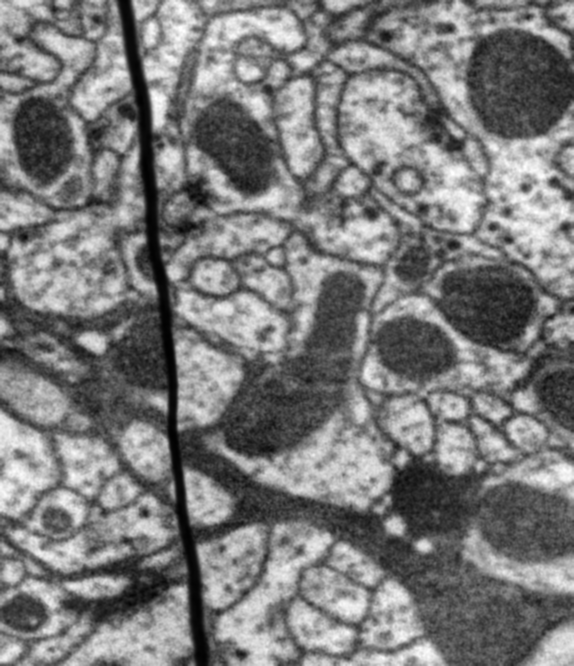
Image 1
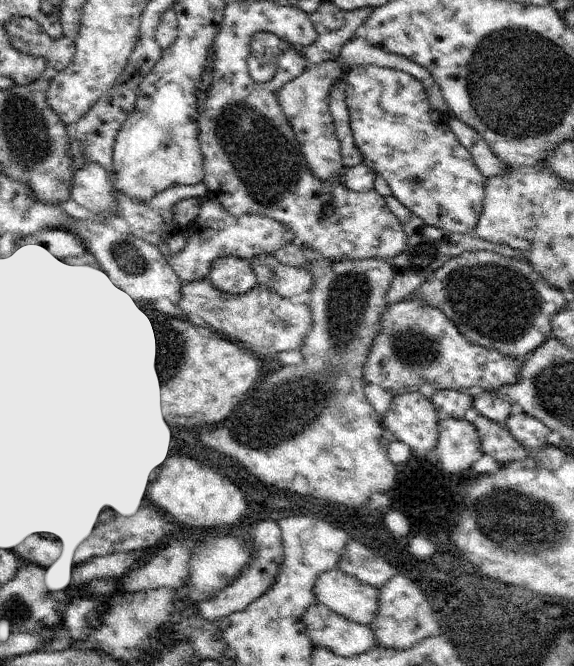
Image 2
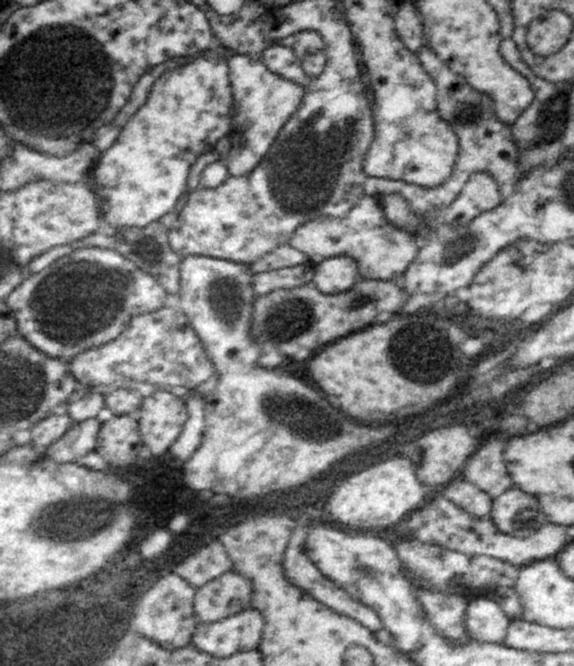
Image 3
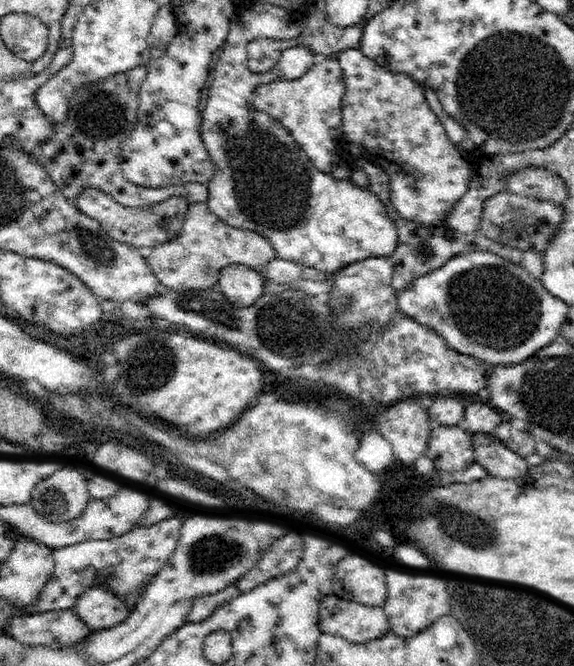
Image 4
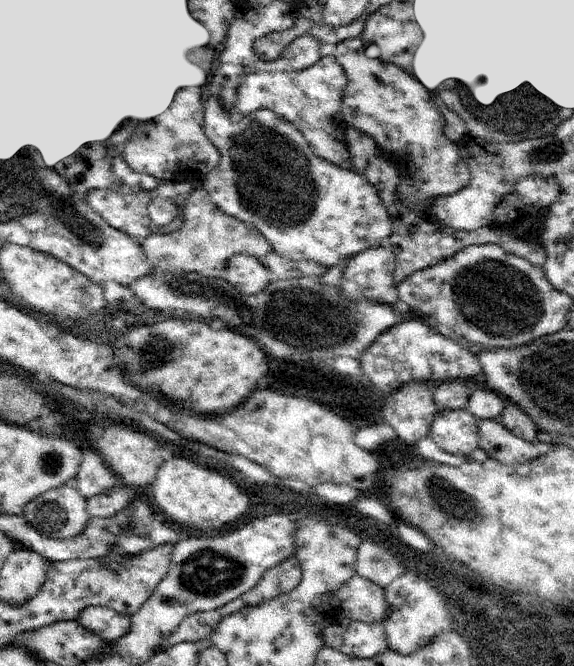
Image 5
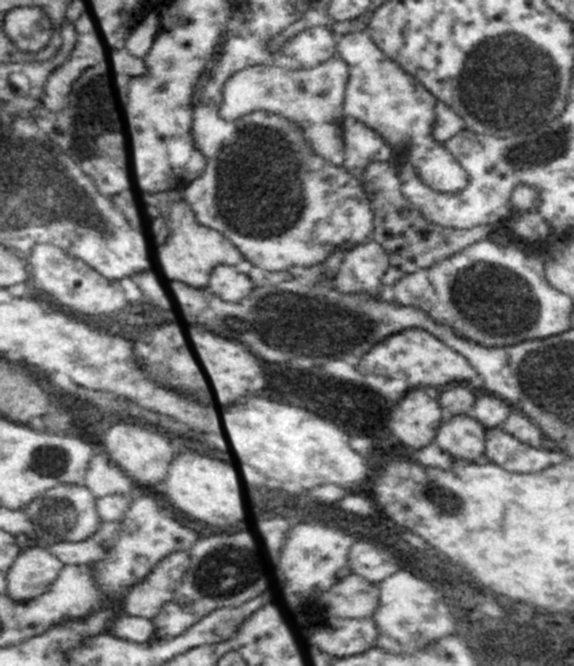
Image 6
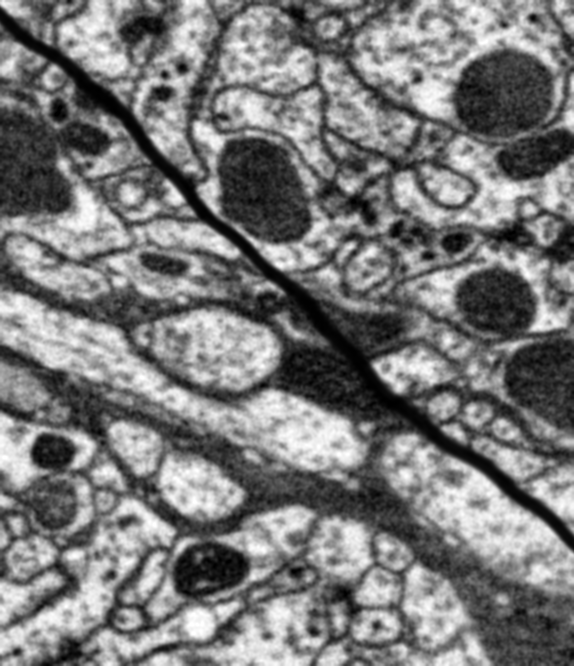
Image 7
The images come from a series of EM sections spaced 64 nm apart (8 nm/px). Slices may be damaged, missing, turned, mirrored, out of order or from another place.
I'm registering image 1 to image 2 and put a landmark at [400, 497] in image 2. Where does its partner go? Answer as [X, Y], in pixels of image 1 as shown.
[395, 498]

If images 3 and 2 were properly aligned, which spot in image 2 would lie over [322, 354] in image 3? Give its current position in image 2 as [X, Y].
[251, 354]

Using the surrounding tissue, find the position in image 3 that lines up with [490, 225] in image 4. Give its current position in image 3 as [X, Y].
[82, 220]

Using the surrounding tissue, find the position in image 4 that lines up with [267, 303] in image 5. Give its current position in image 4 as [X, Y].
[265, 313]

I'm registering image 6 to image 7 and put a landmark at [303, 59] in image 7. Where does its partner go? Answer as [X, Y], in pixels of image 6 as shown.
[323, 33]

